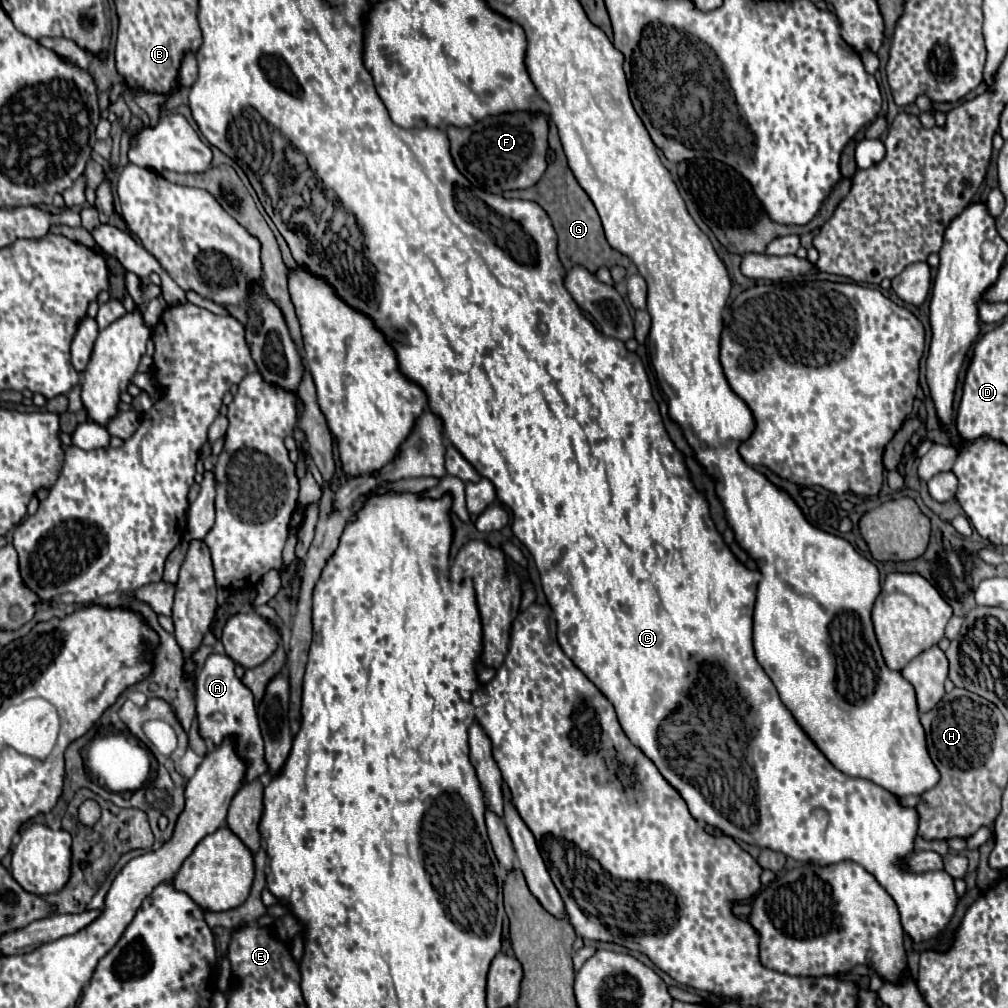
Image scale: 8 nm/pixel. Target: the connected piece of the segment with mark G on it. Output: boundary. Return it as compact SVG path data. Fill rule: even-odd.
M554 123L550 127L550 147L552 147L556 159L548 165L546 173L542 175L542 181L536 187L522 189L522 191L508 191L506 195L516 197L516 199L532 199L550 215L552 225L558 233L558 255L560 255L560 261L562 261L566 271L570 271L576 265L586 267L590 273L596 273L600 267L608 267L608 269L614 265L628 267L630 259L608 245L594 203L590 201L586 191L578 185L574 173L570 171L570 167L566 163L566 157L564 157Z

